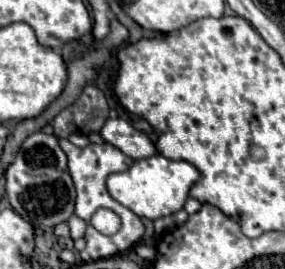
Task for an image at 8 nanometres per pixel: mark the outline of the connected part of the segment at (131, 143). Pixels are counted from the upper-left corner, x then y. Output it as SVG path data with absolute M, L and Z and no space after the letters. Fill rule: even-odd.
M120 117L108 119L100 129L100 137L132 159L144 159L144 157L150 157L156 153L156 147L150 141L150 137L146 133L134 129L128 121L124 121Z

